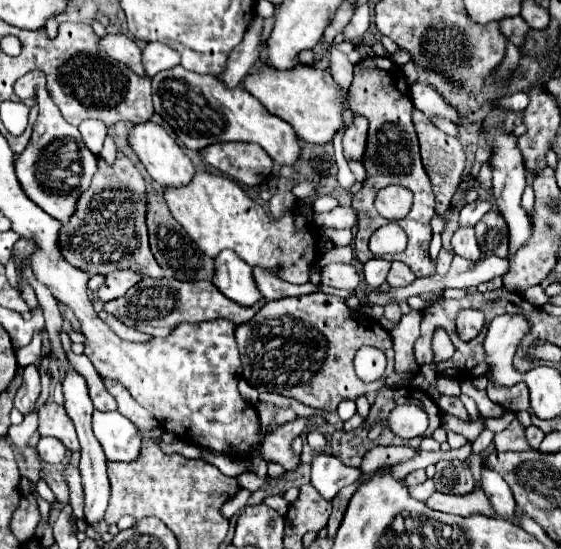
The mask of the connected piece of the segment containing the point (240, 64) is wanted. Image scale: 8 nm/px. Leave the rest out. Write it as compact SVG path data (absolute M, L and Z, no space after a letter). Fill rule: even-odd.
M255 18L253 24L249 26L249 30L245 32L243 42L231 50L229 60L225 70L219 74L219 80L227 86L227 88L237 88L241 84L241 80L245 78L247 70L251 68L251 64L259 58L259 36L261 36L261 24L263 18Z

